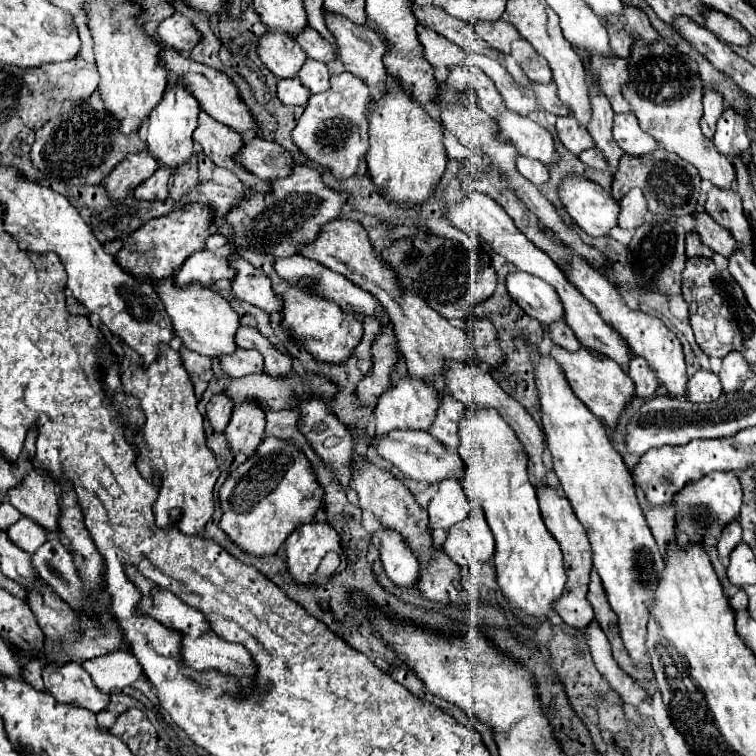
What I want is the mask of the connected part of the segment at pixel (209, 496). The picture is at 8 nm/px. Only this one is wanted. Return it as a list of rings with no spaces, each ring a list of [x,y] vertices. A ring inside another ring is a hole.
[[[121,339],[119,345],[123,349],[123,389],[125,393],[139,397],[141,409],[145,413],[145,423],[137,427],[137,431],[129,431],[129,439],[133,439],[133,443],[141,449],[137,467],[145,479],[153,475],[153,469],[161,473],[161,489],[153,505],[157,525],[167,527],[171,523],[169,509],[179,507],[183,509],[183,515],[177,523],[179,529],[187,535],[197,535],[205,529],[205,523],[213,515],[213,487],[219,477],[219,467],[213,451],[207,447],[203,415],[197,411],[197,397],[193,393],[189,373],[181,363],[179,351],[169,345],[159,347],[159,355],[151,365],[145,365],[143,359]]]

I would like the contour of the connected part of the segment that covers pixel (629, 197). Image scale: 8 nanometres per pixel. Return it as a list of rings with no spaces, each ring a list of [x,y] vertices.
[[[631,189],[621,201],[621,215],[619,215],[619,227],[623,229],[637,229],[645,221],[647,215],[647,201],[643,197],[641,189]]]

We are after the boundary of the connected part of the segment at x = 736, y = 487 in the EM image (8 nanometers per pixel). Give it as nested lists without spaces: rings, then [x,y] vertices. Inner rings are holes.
[[[713,473],[705,475],[703,479],[685,485],[673,499],[673,505],[677,509],[677,535],[691,541],[701,543],[705,535],[719,537],[725,525],[739,517],[743,501],[743,489],[735,473]]]

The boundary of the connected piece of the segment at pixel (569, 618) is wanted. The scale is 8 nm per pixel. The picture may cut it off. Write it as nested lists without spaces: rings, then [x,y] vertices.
[[[545,485],[545,487],[537,487],[537,497],[539,497],[539,505],[541,505],[541,515],[543,521],[549,529],[549,533],[557,539],[557,543],[561,545],[563,551],[563,559],[565,559],[565,569],[567,569],[567,583],[565,583],[565,591],[561,595],[561,599],[557,599],[557,603],[553,603],[555,613],[563,619],[565,625],[573,627],[573,629],[585,629],[591,621],[593,621],[593,609],[591,603],[587,601],[587,587],[589,587],[589,573],[591,573],[591,547],[589,547],[589,539],[587,539],[587,531],[581,527],[581,523],[577,521],[571,503],[567,501],[567,497],[563,497],[557,489],[557,485]]]

